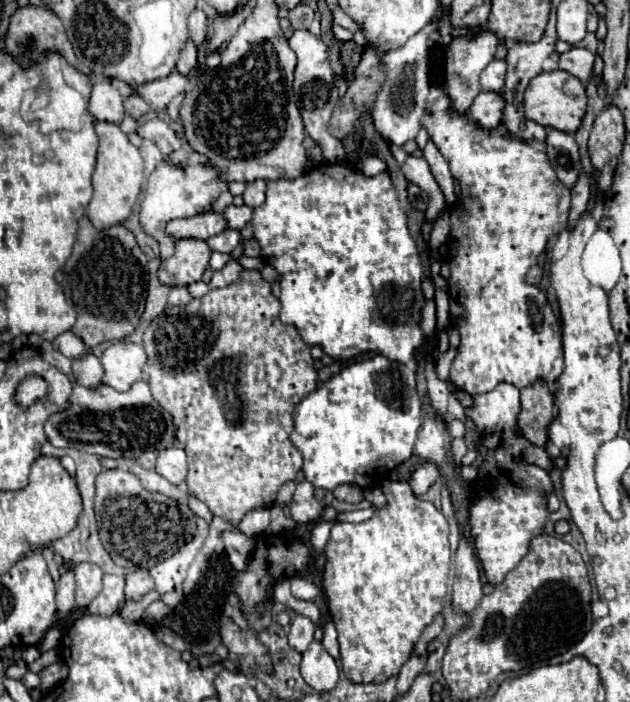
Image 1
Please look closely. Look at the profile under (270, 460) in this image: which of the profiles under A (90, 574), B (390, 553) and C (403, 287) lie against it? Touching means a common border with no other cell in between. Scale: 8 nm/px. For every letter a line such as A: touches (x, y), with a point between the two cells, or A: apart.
A: apart
B: apart
C: touches (291, 325)

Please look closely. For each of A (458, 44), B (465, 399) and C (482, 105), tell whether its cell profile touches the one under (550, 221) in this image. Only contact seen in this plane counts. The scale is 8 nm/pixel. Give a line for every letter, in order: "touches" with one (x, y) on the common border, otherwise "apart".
A: touches (453, 103)
B: touches (460, 387)
C: touches (478, 123)

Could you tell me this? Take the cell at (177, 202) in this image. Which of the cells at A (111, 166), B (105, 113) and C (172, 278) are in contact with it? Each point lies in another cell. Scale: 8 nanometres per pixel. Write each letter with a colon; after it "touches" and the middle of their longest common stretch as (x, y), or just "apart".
A: touches (142, 189)
B: apart
C: touches (173, 252)

